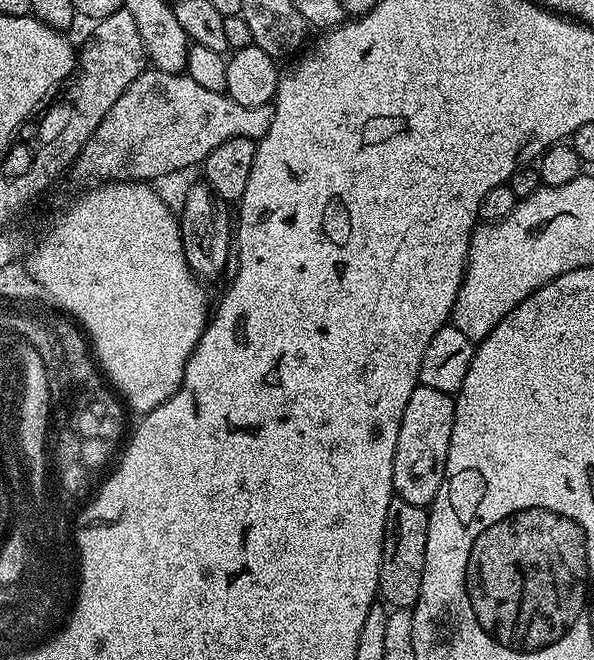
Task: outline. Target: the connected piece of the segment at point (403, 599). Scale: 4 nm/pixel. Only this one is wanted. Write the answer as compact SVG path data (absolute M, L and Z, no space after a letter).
M399 498L392 499L384 523L384 549L378 574L378 596L389 609L411 610L416 607L422 590L422 570L426 566L427 529L428 508L419 508Z

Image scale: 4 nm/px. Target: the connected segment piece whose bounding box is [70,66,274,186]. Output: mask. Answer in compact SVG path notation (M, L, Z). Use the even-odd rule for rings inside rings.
M151 66L145 67L134 82L114 102L110 111L99 117L94 134L84 143L75 160L72 161L70 176L78 183L95 186L117 180L133 182L156 182L159 176L168 176L171 172L180 172L183 168L203 165L204 160L222 142L230 142L230 138L250 138L257 142L266 135L272 125L272 104L262 106L242 106L234 102L227 92L206 90L206 86L198 86L194 78L178 72L163 72Z

